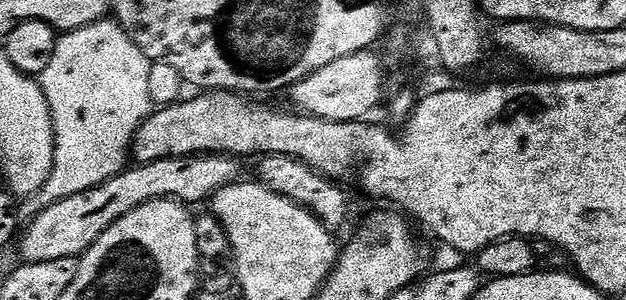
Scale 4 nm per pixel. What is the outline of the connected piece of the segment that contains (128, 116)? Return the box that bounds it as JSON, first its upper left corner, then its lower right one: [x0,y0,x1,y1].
[18,18,153,218]

